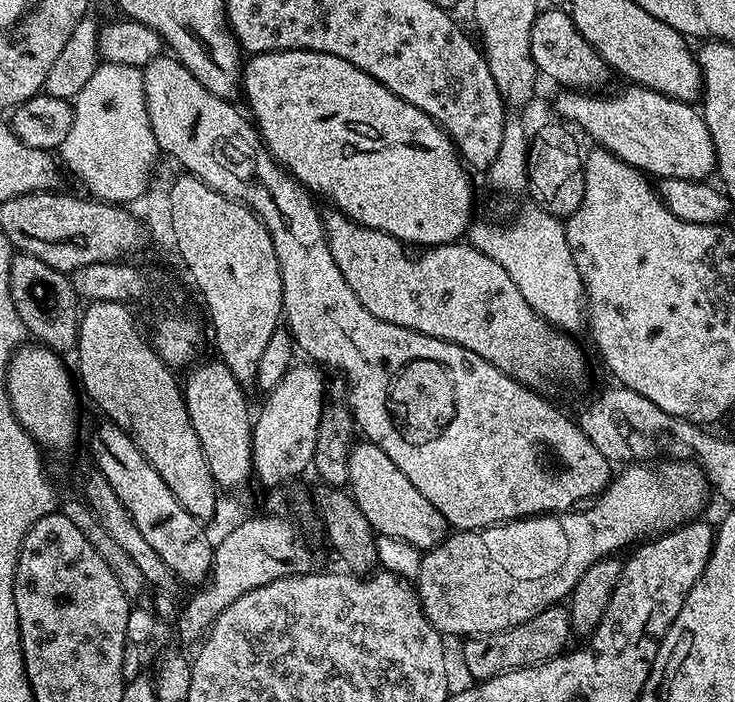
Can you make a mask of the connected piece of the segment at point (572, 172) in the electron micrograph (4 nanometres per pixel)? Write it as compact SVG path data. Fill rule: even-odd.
M546 124L536 132L533 131L527 152L526 190L537 207L552 216L567 218L581 204L585 180L582 151L580 152L575 138L568 132L570 130L565 125L562 126Z

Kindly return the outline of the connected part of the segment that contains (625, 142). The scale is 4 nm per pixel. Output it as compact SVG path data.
M629 83L624 87L628 88L622 89L617 96L598 96L602 94L585 94L583 91L564 90L560 92L562 94L556 100L556 108L561 112L562 115L565 116L566 119L569 120L564 119L569 125L577 124L577 126L580 127L581 130L593 140L591 142L593 145L606 149L610 155L618 157L619 160L626 162L630 166L634 166L637 170L639 170L639 172L651 174L653 177L656 175L656 178L659 178L660 180L669 180L670 178L686 178L687 180L707 181L709 177L713 175L716 166L716 159L714 158L714 142L710 142L710 130L706 130L706 122L704 121L703 115L701 115L697 109L695 112L695 110L692 109L695 107L693 107L691 103L682 100L675 100L666 94L658 94L649 88L641 88L638 84Z

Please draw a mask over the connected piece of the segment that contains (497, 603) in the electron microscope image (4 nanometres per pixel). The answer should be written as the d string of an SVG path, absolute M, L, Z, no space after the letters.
M632 462L624 467L628 466L629 468L622 469L617 476L615 473L615 475L609 479L608 487L589 503L592 504L589 508L581 507L579 510L569 510L559 514L525 516L518 520L510 520L507 524L491 525L483 529L483 531L462 532L456 530L445 536L444 543L439 544L437 548L427 549L420 557L420 572L414 578L414 587L416 589L416 595L420 597L422 610L426 614L426 618L429 622L448 638L451 638L451 636L460 636L459 638L485 636L491 632L501 632L507 628L518 626L522 622L526 622L538 614L542 614L547 608L557 607L561 601L571 596L574 586L578 582L578 578L582 578L582 574L586 574L586 570L594 562L611 557L613 554L616 554L616 551L618 551L619 548L624 547L626 544L633 543L632 545L635 545L645 538L652 538L657 534L670 532L673 528L685 522L691 522L697 519L697 517L703 513L700 511L708 504L708 492L710 496L708 478L704 475L699 464L695 462L668 462L668 465L666 465L665 468L652 468L656 466L649 466L644 462Z

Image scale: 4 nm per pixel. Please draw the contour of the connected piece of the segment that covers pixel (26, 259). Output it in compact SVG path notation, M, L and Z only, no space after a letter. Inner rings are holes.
M17 251L10 262L8 281L10 298L14 302L14 310L18 310L18 318L22 318L25 333L33 341L52 348L55 352L67 354L71 348L73 351L80 339L82 308L71 279L65 273L46 266L42 258L34 258L30 254Z

